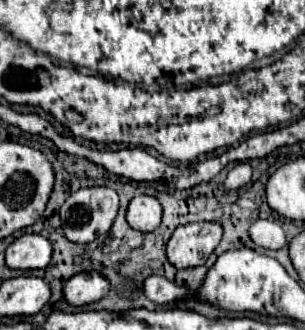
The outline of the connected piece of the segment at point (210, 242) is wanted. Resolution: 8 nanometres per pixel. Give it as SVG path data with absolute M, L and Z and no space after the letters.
M214 221L180 225L168 241L168 259L178 269L204 265L222 239L222 227Z

